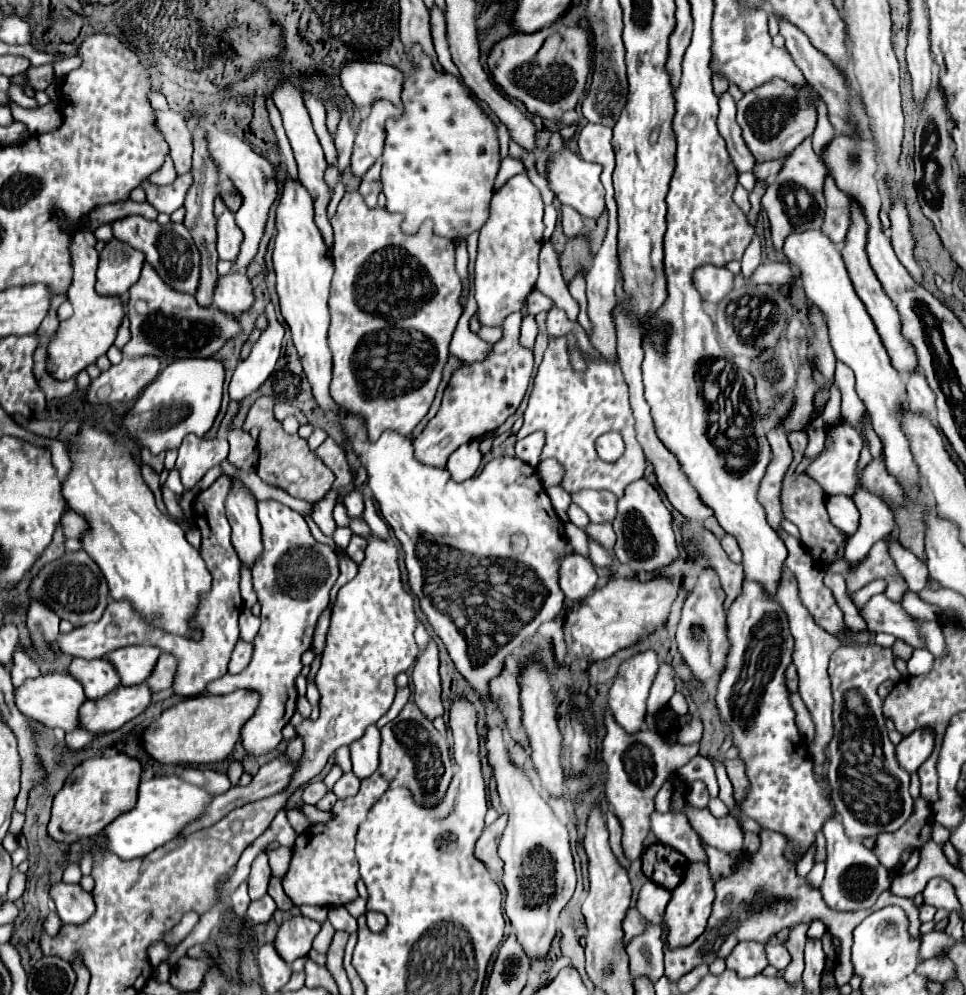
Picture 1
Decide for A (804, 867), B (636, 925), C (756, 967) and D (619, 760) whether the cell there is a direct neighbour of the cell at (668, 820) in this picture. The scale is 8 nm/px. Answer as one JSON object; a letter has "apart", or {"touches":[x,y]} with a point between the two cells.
{"A":"apart","B":"apart","C":"apart","D":{"touches":[650,821]}}

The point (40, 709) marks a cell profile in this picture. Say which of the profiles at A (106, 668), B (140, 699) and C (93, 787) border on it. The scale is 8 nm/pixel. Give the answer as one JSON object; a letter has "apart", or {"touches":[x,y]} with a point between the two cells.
{"A":{"touches":[80,683]},"B":{"touches":[78,713]},"C":"apart"}

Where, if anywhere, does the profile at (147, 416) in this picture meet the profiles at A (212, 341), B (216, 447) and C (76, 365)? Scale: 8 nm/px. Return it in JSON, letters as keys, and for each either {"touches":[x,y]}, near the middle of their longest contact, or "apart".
{"A":{"touches":[189,356]},"B":{"touches":[188,435]},"C":"apart"}

